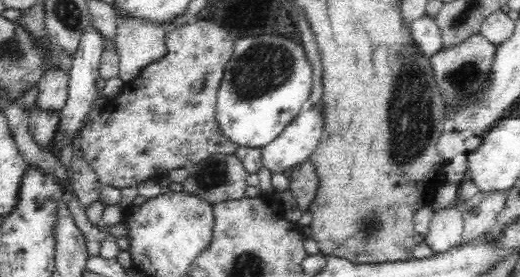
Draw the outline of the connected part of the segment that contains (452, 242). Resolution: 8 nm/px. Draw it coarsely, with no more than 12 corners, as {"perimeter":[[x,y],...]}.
{"perimeter":[[435,211],[424,241],[435,254],[460,244],[462,215]]}

